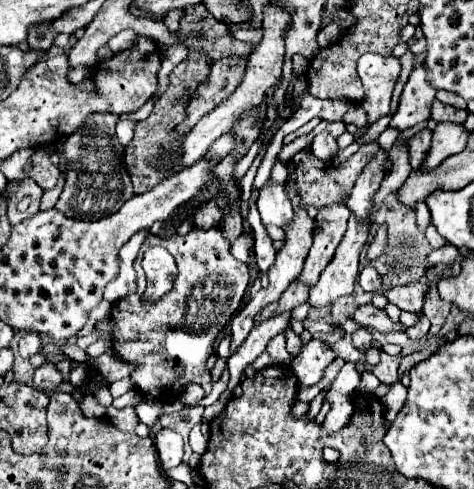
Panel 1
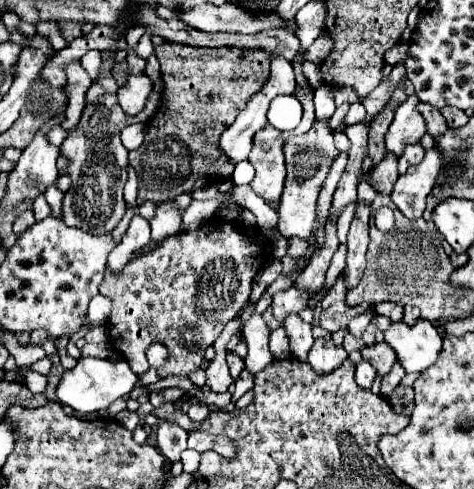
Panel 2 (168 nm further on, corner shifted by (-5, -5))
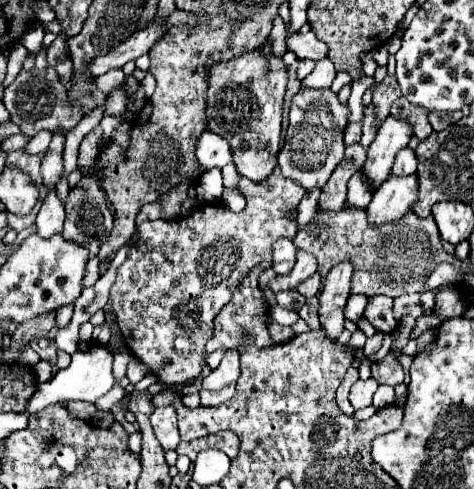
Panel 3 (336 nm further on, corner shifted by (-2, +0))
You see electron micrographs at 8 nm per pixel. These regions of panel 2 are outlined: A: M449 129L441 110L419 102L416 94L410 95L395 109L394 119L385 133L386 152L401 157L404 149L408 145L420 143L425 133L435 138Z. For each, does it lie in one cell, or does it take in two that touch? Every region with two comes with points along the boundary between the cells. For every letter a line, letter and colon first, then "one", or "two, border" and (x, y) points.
A: two, border (419, 102), (416, 108), (424, 120), (426, 132)

